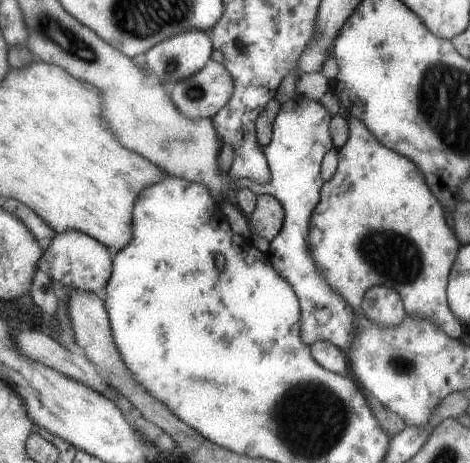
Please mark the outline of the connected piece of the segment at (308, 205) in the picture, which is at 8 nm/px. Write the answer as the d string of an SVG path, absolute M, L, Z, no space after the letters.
M300 93L292 96L288 102L280 105L279 111L274 121L272 141L265 146L265 156L270 164L270 179L266 183L260 183L251 179L241 179L237 182L240 187L252 190L252 193L276 197L284 206L285 223L281 233L272 241L268 242L269 260L273 268L285 278L286 281L295 290L301 304L301 340L306 344L318 341L329 341L336 344L344 351L352 351L353 332L357 330L356 321L354 321L354 310L341 298L336 291L331 288L329 281L323 276L319 265L313 258L310 237L310 222L316 206L322 199L321 189L325 182L321 176L321 165L324 156L334 149L332 132L330 124L333 116L320 103L307 99Z

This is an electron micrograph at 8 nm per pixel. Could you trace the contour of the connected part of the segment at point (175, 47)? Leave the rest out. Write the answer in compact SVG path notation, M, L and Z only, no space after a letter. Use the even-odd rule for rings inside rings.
M202 30L181 31L150 48L149 52L146 52L146 64L155 76L162 78L163 83L174 83L194 75L207 64L210 54L214 52L212 44Z

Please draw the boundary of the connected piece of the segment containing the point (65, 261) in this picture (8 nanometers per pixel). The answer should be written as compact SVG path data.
M80 230L58 233L45 252L44 259L50 264L50 274L56 284L76 291L94 293L108 288L115 270L115 262L112 261L108 247Z

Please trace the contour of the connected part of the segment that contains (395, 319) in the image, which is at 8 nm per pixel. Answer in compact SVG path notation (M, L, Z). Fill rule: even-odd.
M385 285L371 287L359 308L369 320L382 325L398 325L407 314L401 294Z

